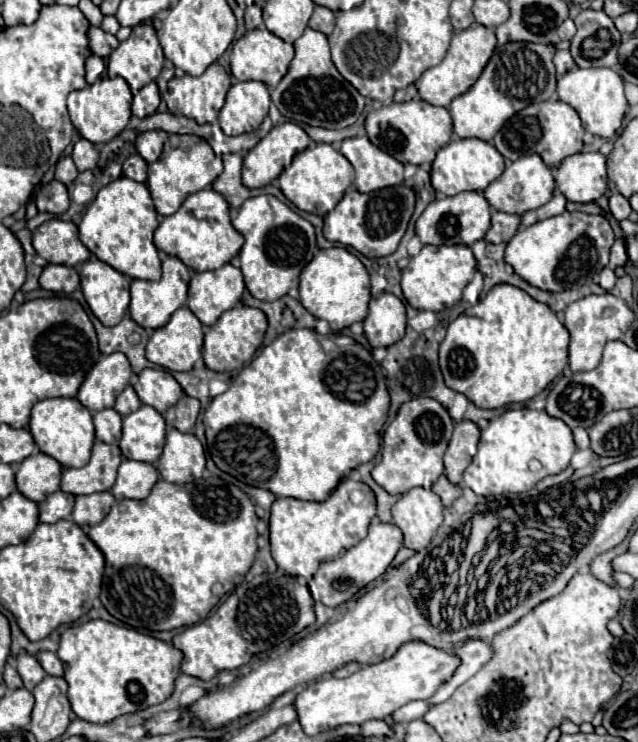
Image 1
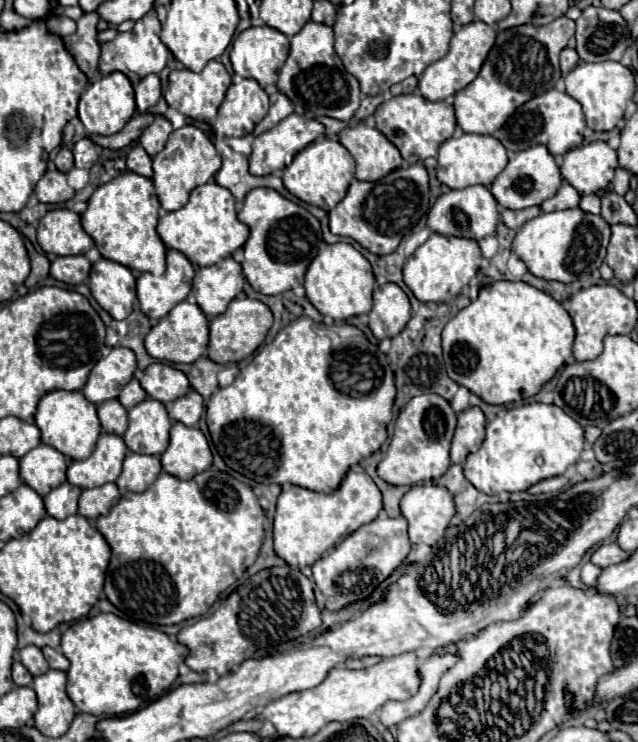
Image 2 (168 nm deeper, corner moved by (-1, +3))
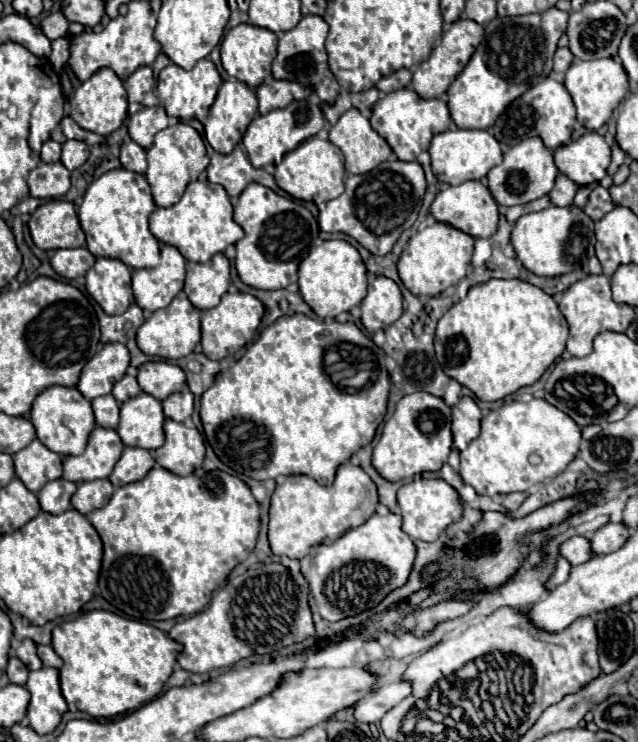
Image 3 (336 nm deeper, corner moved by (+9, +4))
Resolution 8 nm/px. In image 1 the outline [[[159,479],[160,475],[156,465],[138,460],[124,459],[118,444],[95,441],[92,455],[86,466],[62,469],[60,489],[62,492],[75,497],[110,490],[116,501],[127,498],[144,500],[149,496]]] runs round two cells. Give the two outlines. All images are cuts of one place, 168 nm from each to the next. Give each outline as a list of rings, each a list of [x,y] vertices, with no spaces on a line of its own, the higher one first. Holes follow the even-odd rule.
[[[95,441],[86,466],[62,469],[60,489],[75,497],[111,490],[123,459],[118,444]]]
[[[123,459],[111,494],[116,501],[127,498],[144,500],[159,481],[160,475],[156,465],[138,460]]]

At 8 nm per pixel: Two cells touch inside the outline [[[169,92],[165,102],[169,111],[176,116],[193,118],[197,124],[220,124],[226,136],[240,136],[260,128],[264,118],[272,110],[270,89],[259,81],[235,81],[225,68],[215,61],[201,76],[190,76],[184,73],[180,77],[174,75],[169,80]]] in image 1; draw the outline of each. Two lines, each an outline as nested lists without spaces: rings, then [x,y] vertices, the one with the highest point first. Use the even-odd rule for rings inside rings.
[[[217,61],[207,67],[201,76],[195,77],[186,73],[180,77],[174,75],[174,78],[169,80],[169,92],[165,96],[165,102],[169,106],[168,112],[176,116],[193,118],[197,124],[216,123],[219,111],[225,103],[227,92],[233,82],[231,75]]]
[[[235,81],[227,92],[217,122],[226,136],[240,136],[240,134],[259,129],[264,118],[272,112],[269,108],[272,110],[273,105],[268,86],[259,81]]]

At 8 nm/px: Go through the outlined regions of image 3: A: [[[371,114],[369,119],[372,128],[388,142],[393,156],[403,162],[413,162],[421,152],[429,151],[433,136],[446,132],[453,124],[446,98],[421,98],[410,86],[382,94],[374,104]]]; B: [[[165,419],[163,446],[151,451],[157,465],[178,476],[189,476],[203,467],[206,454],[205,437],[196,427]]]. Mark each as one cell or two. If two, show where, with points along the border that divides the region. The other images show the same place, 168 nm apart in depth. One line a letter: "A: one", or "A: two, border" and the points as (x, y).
A: one
B: one

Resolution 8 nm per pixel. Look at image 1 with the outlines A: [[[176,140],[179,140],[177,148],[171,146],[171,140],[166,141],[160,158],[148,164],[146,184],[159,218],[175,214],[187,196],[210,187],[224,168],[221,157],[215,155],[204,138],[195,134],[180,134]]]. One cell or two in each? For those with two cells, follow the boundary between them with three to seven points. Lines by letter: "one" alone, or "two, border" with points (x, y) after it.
A: one

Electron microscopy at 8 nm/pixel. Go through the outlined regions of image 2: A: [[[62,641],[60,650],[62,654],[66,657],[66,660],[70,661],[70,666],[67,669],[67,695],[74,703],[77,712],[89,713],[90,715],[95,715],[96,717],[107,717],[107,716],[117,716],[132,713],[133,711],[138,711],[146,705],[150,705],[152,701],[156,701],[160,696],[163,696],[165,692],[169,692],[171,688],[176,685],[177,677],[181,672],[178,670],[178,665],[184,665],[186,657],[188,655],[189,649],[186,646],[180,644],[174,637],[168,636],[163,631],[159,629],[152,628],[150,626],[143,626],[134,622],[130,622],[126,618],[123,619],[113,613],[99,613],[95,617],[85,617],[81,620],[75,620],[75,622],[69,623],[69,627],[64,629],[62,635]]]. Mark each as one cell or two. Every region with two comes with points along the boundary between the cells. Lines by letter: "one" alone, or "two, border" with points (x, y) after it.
A: one

